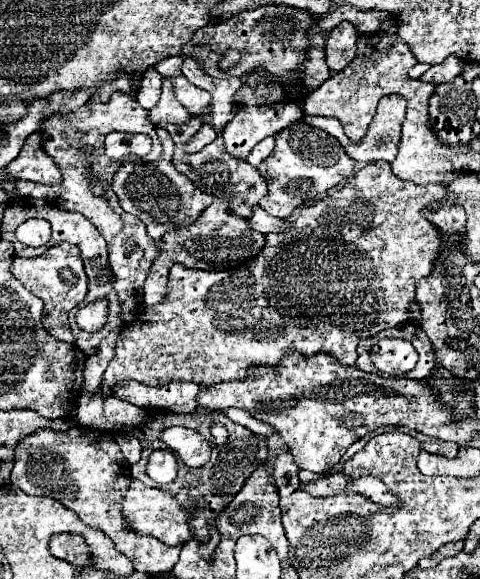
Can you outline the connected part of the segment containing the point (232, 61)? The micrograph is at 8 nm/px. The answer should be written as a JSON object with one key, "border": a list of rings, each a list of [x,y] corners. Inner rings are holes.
{"border":[[[227,49],[227,51],[221,55],[221,59],[217,61],[217,65],[222,70],[227,71],[231,67],[235,67],[239,59],[241,59],[241,53],[239,53],[237,49]]]}

